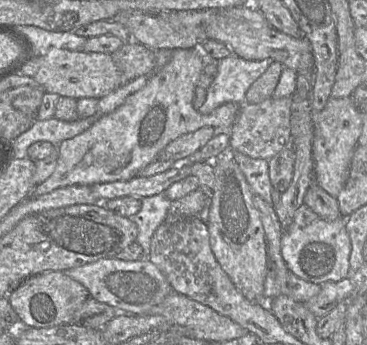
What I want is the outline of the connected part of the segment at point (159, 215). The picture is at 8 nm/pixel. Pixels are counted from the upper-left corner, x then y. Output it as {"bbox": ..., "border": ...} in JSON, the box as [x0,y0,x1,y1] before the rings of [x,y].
{"bbox":[129,193,171,259],"border":[[[164,193],[141,199],[141,209],[138,213],[129,217],[137,228],[136,243],[143,249],[143,259],[147,259],[150,253],[150,244],[156,230],[165,223],[171,201]]]}

